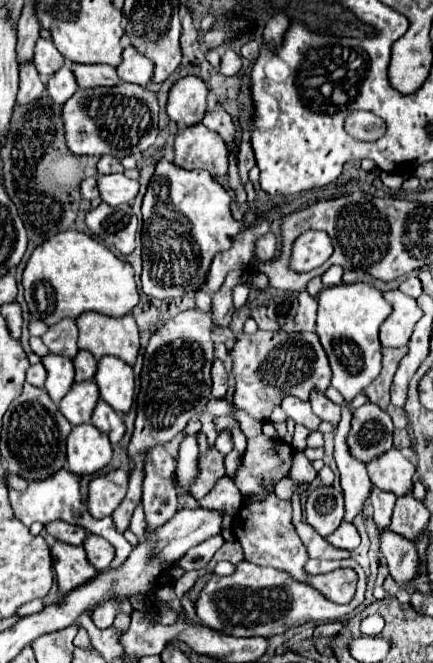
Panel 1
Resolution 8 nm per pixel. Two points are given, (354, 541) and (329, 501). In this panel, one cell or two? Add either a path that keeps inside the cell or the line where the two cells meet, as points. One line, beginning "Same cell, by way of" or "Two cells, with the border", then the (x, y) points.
Two cells, with the border (326, 538), (327, 536), (330, 536), (332, 533), (334, 533), (334, 531), (338, 529), (338, 527), (343, 523), (344, 520)

